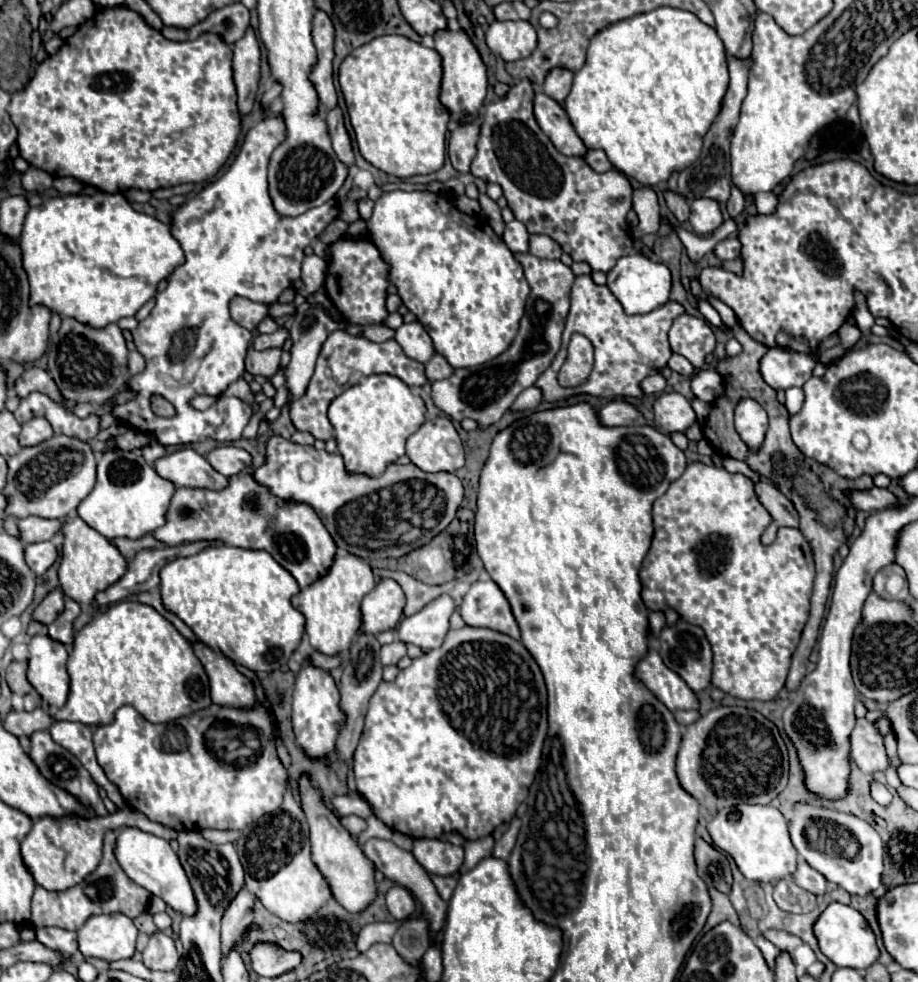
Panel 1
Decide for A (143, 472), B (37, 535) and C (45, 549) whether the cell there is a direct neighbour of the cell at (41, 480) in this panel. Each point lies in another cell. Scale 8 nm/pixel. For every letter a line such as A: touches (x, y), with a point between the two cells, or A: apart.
A: touches (95, 481)
B: touches (33, 515)
C: apart

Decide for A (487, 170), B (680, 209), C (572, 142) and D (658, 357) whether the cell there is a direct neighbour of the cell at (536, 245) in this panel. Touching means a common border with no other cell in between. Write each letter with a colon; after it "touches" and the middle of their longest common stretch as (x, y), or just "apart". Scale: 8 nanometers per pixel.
A: touches (552, 239)
B: apart
C: apart
D: apart

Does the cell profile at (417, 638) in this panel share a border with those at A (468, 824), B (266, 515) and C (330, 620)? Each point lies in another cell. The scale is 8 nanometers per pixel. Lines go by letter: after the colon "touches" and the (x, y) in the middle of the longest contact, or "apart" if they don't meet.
A: touches (439, 645)
B: apart
C: apart

